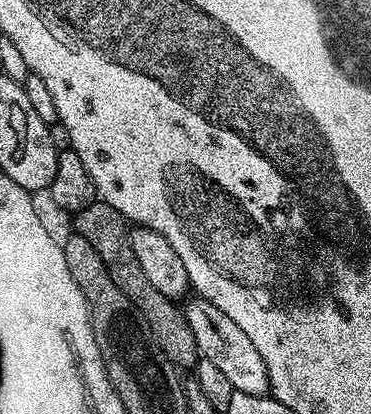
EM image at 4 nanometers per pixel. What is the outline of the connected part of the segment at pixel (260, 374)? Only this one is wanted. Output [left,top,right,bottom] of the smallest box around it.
[182,294,271,396]

